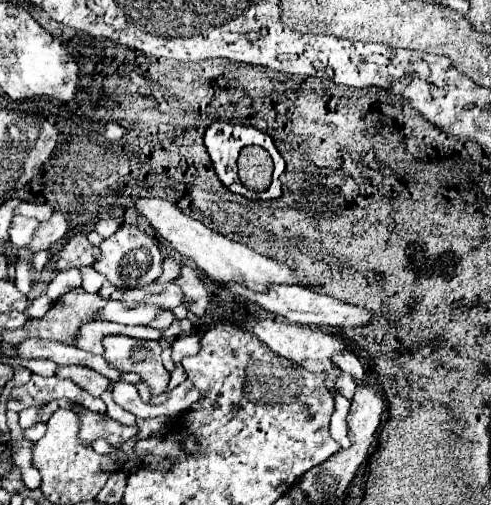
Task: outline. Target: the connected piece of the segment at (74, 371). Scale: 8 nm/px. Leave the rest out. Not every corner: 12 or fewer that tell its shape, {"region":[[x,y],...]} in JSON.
{"region":[[57,367],[55,375],[71,379],[95,397],[109,379],[87,367]]}

